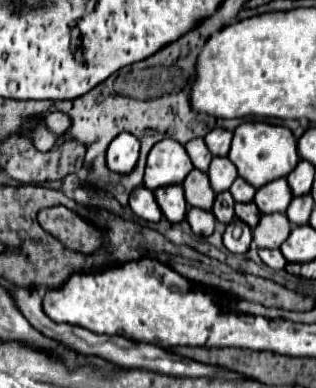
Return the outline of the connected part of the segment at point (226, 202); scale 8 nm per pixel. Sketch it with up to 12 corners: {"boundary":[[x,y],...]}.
{"boundary":[[217,194],[211,212],[221,224],[235,218],[233,196]]}

